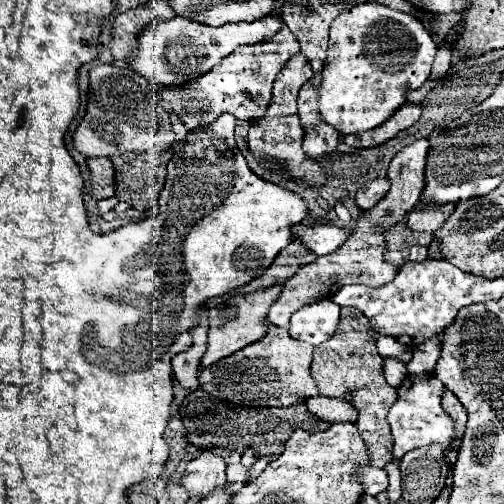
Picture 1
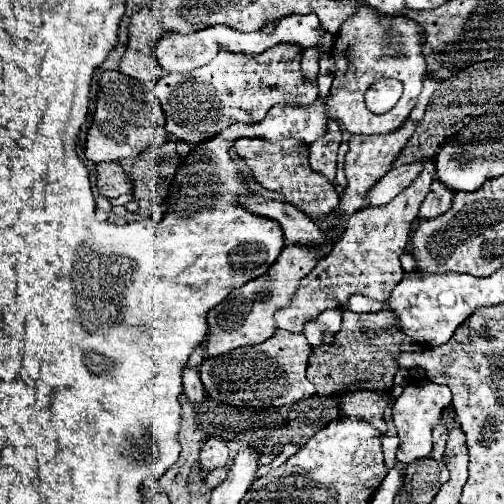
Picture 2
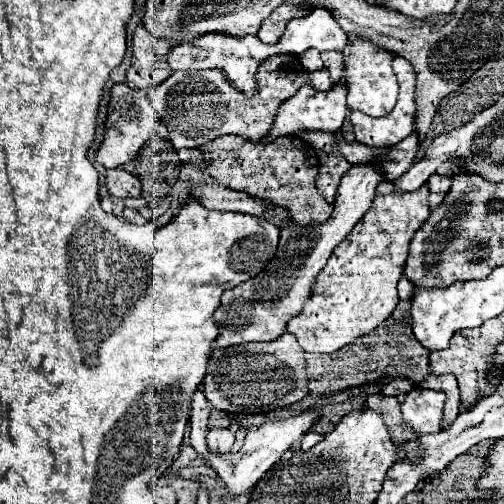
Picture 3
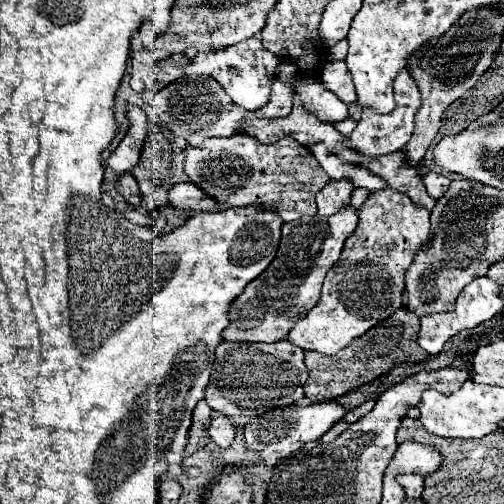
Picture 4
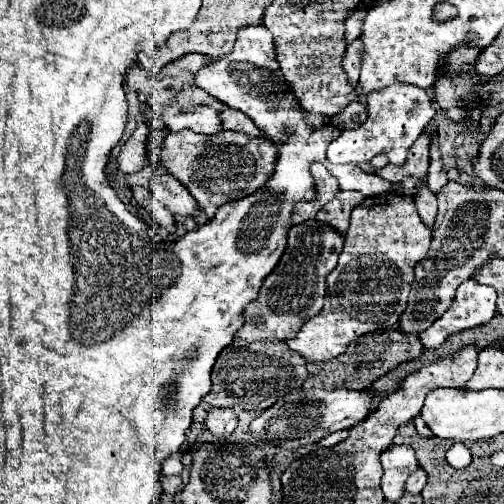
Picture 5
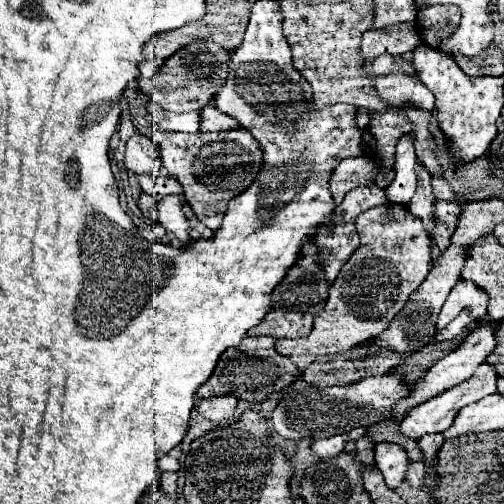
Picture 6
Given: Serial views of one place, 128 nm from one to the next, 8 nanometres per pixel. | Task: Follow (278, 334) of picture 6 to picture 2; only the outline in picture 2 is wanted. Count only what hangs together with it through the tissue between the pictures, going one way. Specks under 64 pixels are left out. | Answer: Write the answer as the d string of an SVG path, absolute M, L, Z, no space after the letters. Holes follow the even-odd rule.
M408 118L404 122L404 128L400 128L400 132L390 132L388 136L352 136L348 140L348 154L346 154L346 180L348 180L348 188L344 190L342 198L340 198L340 210L350 216L356 210L366 206L364 194L368 192L368 188L380 180L392 166L392 162L398 158L400 150L406 146L408 138L414 134L416 130L416 122L412 118ZM300 244L286 246L264 276L250 280L238 290L232 290L224 302L212 308L212 312L208 312L208 338L206 338L208 358L216 358L226 354L228 350L268 340L276 332L276 322L272 318L274 312L292 300L292 294L298 288L300 278L304 278L316 266L322 254L324 252L320 248L306 248Z

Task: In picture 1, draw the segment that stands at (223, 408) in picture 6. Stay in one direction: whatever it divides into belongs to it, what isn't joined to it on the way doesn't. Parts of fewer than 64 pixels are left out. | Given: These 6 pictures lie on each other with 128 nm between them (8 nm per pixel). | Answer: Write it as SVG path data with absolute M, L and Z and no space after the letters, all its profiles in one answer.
M206 450L186 464L184 476L180 478L180 486L190 494L190 498L202 500L212 494L212 490L220 490L226 486L228 480L224 468L224 458Z

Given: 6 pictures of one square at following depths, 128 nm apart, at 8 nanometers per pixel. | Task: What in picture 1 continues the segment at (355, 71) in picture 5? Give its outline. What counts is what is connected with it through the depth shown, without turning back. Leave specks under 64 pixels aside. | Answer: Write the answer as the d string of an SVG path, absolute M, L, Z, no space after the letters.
M284 24L284 28L280 28L280 32L272 36L272 40L264 40L264 44L246 44L236 48L218 66L214 66L212 72L202 74L200 80L196 78L184 84L182 88L162 90L162 106L168 112L176 114L190 130L214 122L222 112L228 112L242 120L262 118L270 102L272 84L278 70L286 64L288 58L292 58L298 52L300 46L288 30L288 26Z

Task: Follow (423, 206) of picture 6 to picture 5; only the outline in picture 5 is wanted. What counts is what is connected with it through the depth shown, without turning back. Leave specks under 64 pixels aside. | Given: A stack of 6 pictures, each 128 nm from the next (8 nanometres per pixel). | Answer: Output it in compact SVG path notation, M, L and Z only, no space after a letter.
M422 132L418 140L412 144L408 152L408 160L400 168L396 168L396 164L388 164L376 170L376 174L382 176L384 180L390 180L392 184L400 184L404 194L414 196L416 184L420 180L426 180L426 172L430 164L430 142L432 142L432 134Z

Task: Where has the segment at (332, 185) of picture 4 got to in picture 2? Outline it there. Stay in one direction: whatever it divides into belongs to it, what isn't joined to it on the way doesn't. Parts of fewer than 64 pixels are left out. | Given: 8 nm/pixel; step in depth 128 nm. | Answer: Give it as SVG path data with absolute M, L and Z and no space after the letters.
M328 122L328 130L322 138L318 138L314 144L310 144L310 166L318 172L322 172L328 180L334 180L336 176L336 154L338 146L342 142L342 134L336 122Z

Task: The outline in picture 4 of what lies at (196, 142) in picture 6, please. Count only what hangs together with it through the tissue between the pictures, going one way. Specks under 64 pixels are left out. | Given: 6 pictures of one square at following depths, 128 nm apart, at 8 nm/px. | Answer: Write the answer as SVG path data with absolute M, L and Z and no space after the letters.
M240 134L226 138L226 146L222 150L220 138L210 138L198 148L184 146L184 152L184 172L208 196L216 198L224 206L264 204L268 206L268 212L276 212L284 222L318 214L314 196L330 180L312 152L292 138L282 138L276 144L266 146L252 136Z

